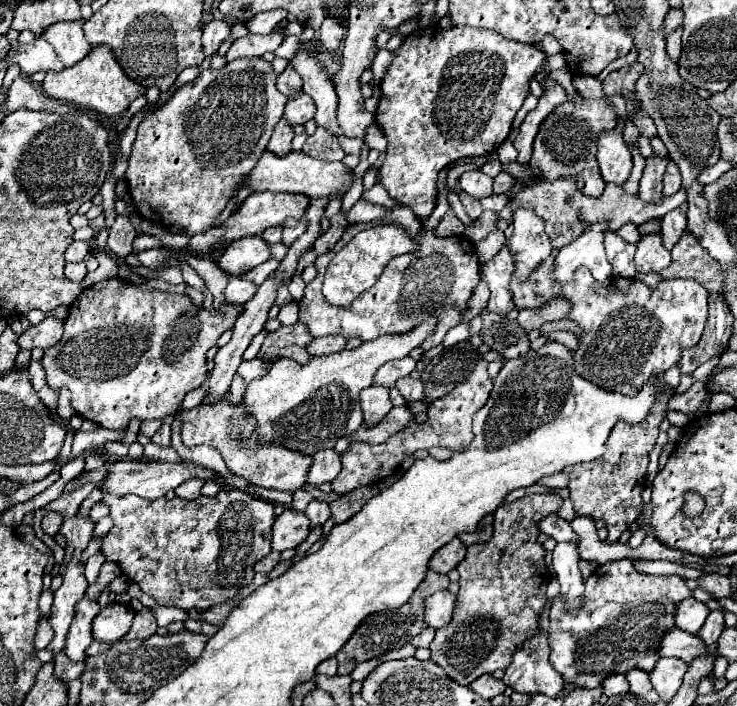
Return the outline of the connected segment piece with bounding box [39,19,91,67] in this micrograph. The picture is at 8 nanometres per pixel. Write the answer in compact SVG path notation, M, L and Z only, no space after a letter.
M83 19L73 21L73 23L55 23L55 25L47 27L47 31L43 31L43 35L39 35L53 45L55 53L59 55L59 59L63 61L65 67L75 65L91 51L91 45L87 43L83 29L81 29L83 23L85 23Z

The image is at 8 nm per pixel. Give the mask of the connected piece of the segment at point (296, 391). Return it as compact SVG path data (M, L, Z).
M431 315L415 329L401 335L383 335L379 339L361 343L361 347L325 357L311 357L301 365L291 359L277 359L279 369L271 369L259 381L247 381L243 395L247 413L257 419L257 429L247 439L247 449L257 449L263 443L277 443L305 455L315 455L319 449L335 447L337 439L357 431L363 423L359 393L373 383L375 371L391 361L407 357L417 349L433 331L437 319Z

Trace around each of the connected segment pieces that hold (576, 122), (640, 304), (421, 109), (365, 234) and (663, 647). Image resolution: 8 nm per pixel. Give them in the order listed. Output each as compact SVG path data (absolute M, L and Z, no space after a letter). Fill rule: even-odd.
M579 97L577 101L567 101L565 105L557 107L543 123L539 129L539 135L535 137L533 145L533 155L529 161L529 167L533 175L541 179L559 179L559 177L571 177L575 179L577 187L589 195L589 197L599 197L605 189L595 153L597 153L597 135L601 131L613 129L617 125L615 121L615 107L607 99L583 99Z
M581 267L573 281L563 283L555 295L571 301L569 319L583 327L579 349L573 353L575 369L583 379L621 395L637 395L651 375L675 367L681 351L699 343L707 319L707 289L691 279L663 281L651 291L637 279L611 277L597 283ZM623 309L625 315L611 315ZM585 337L587 343L583 343Z
M431 25L407 35L401 47L393 51L393 61L381 79L381 101L375 111L375 121L389 141L385 161L379 169L381 185L387 193L393 199L411 205L417 215L427 219L435 209L439 171L457 159L481 157L499 149L511 131L515 113L529 95L529 81L543 61L545 53L541 49L503 39L499 33L485 29L441 29L439 25Z
M382 224L357 233L351 239L351 243L343 247L327 267L325 281L323 281L325 299L335 307L349 307L347 303L359 297L365 289L369 289L379 279L379 275L383 273L383 267L393 257L403 253L413 253L417 249L419 249L419 243L415 241L415 237L411 237L398 225Z
M673 627L663 635L663 643L659 643L659 655L661 657L677 657L685 663L691 663L695 655L703 655L705 647L697 635L691 635L687 631L681 631L679 627Z

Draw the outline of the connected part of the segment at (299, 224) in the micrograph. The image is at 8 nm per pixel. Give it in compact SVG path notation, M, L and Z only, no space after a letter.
M287 219L287 221L283 223L283 239L281 239L283 245L289 247L289 245L305 231L303 227L305 227L303 219L299 219L299 221L297 221L297 219Z

